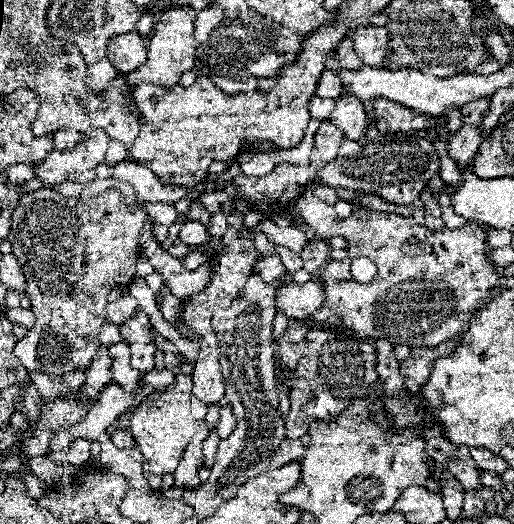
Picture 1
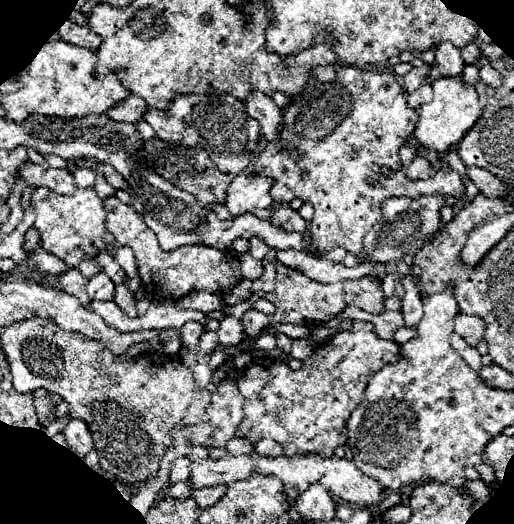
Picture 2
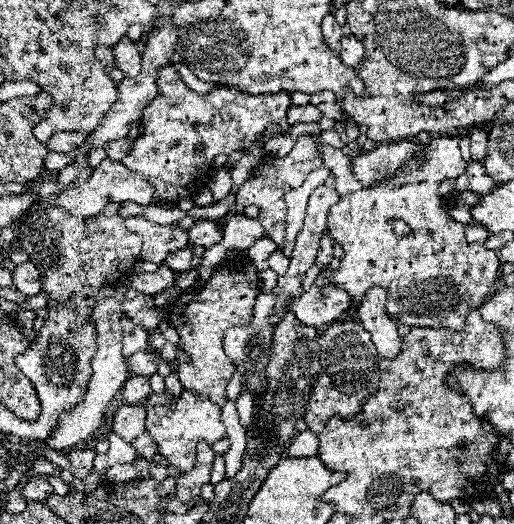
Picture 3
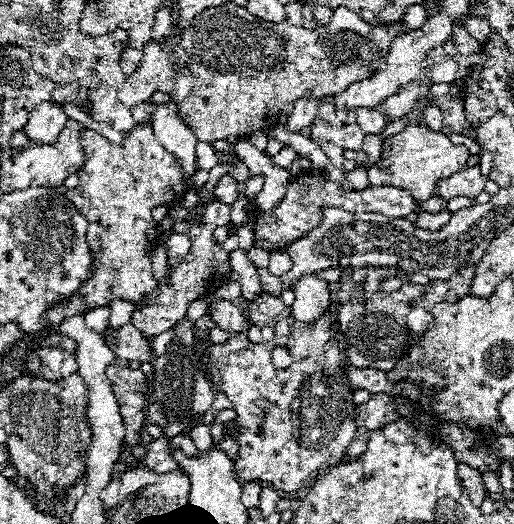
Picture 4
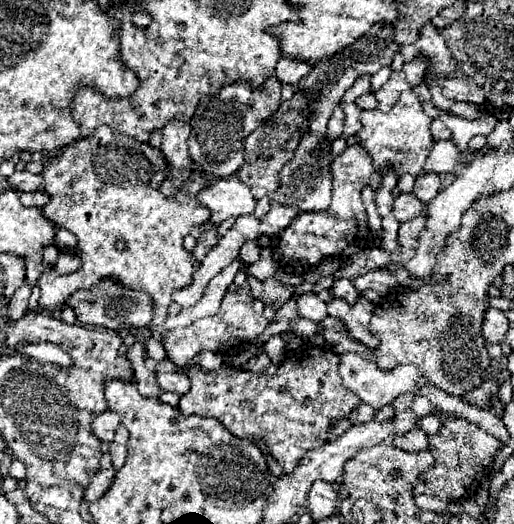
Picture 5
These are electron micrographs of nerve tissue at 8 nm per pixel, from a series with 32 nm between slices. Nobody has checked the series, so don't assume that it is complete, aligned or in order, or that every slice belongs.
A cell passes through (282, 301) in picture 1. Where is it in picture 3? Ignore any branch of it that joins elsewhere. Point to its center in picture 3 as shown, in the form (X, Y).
(326, 303)

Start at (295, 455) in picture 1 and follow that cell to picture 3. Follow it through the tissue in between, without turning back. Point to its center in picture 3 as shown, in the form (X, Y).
(305, 444)

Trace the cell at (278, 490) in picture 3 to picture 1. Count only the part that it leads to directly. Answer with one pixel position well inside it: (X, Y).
(254, 522)

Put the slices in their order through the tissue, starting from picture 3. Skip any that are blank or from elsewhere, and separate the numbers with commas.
3, 5, 2, 4, 1

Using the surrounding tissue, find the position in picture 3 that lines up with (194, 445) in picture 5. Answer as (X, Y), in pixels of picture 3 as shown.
(263, 64)

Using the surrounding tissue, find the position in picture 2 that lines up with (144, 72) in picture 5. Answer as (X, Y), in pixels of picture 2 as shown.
(260, 41)

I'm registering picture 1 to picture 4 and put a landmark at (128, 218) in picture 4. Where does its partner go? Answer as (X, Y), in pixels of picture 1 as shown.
(223, 134)

